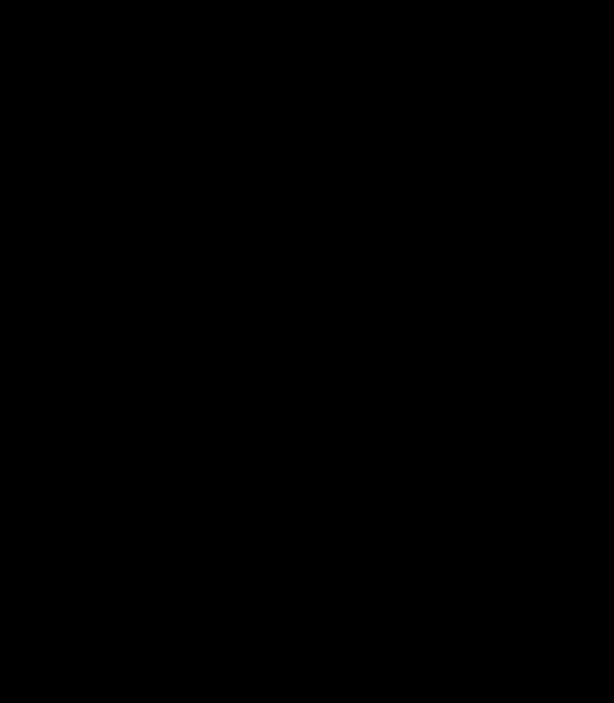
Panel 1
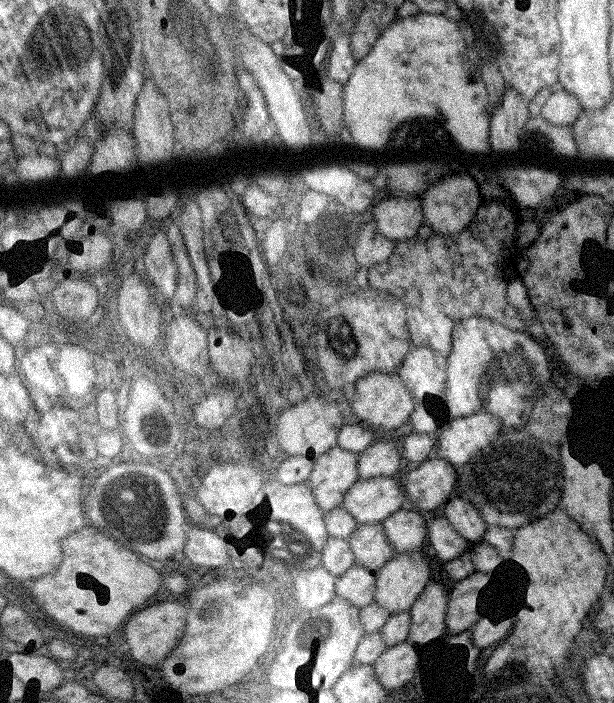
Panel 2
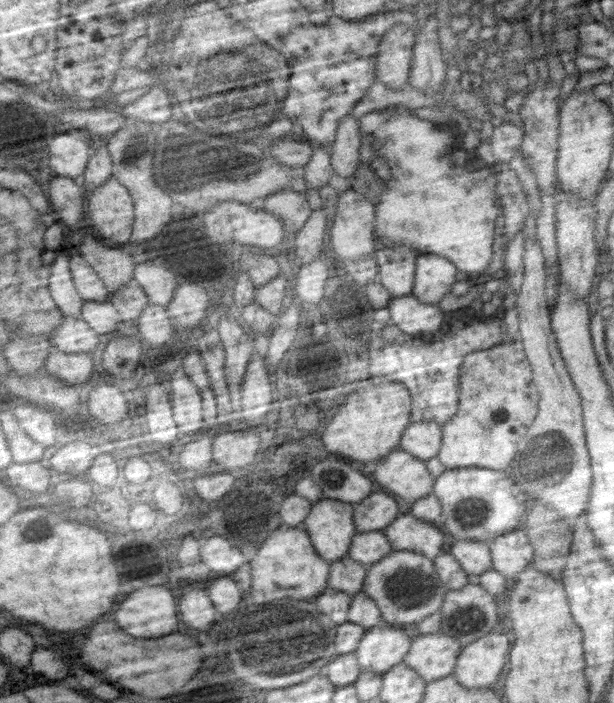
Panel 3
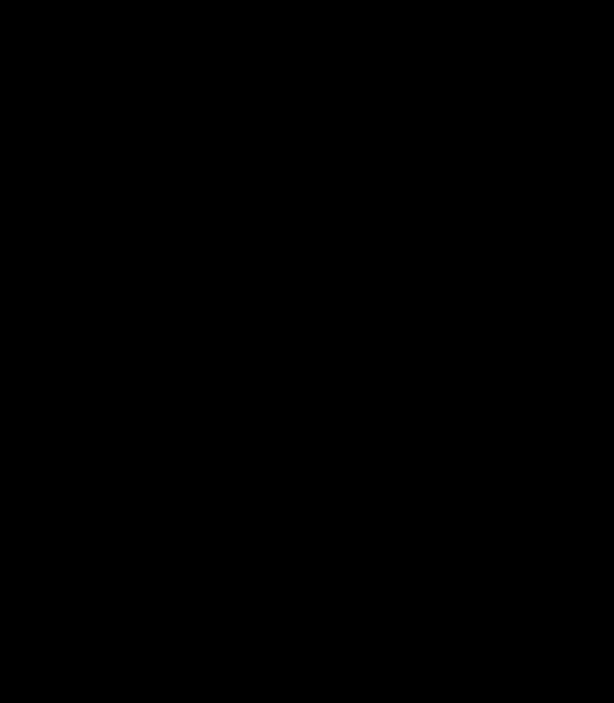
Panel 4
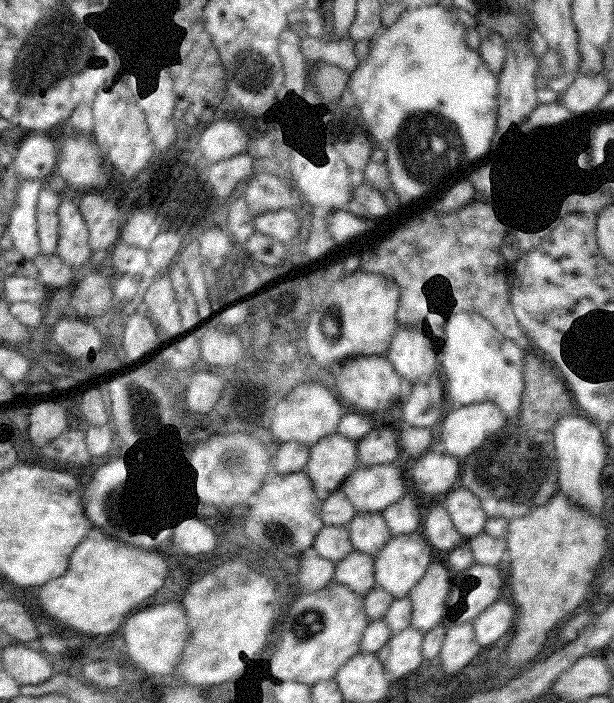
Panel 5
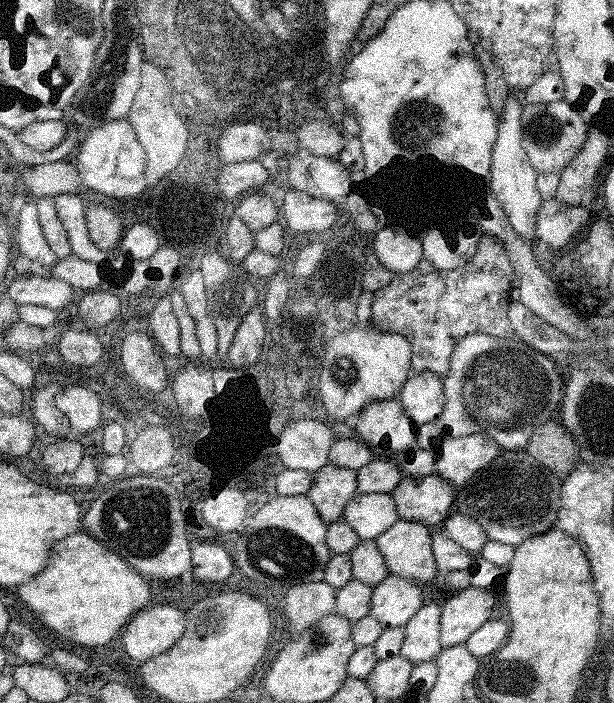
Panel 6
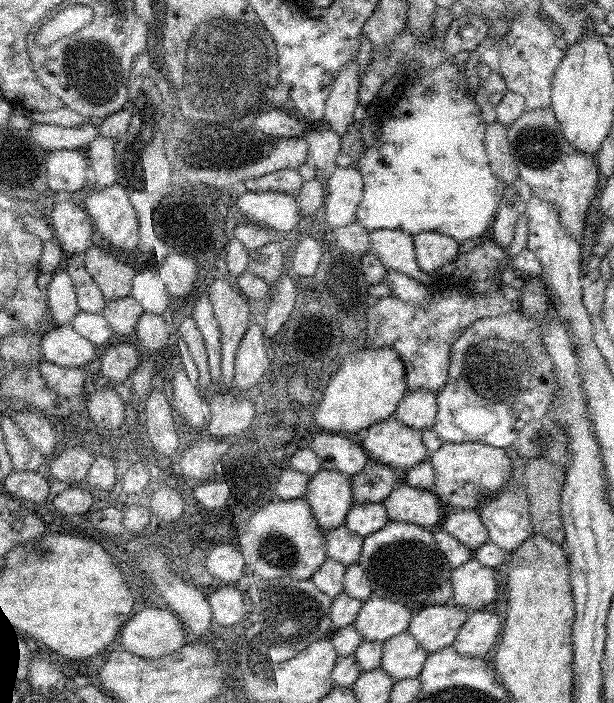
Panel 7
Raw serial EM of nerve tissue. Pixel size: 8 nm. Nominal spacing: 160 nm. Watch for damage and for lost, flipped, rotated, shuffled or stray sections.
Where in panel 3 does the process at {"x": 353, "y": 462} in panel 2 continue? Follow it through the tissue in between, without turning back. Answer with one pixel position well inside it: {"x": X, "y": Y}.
{"x": 329, "y": 526}

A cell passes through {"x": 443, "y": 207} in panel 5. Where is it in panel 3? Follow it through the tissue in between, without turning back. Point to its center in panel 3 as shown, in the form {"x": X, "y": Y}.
{"x": 434, "y": 276}

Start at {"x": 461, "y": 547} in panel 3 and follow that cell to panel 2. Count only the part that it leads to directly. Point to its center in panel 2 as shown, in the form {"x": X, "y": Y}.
{"x": 467, "y": 521}

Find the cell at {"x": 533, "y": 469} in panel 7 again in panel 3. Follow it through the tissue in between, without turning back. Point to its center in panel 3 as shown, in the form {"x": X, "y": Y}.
{"x": 551, "y": 542}

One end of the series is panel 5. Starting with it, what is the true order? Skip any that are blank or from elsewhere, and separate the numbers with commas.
5, 2, 6, 7, 3

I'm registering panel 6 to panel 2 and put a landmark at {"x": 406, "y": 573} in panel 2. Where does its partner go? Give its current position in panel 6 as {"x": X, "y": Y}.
{"x": 406, "y": 577}

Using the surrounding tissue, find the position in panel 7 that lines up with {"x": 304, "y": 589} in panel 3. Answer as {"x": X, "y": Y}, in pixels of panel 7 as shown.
{"x": 300, "y": 570}

